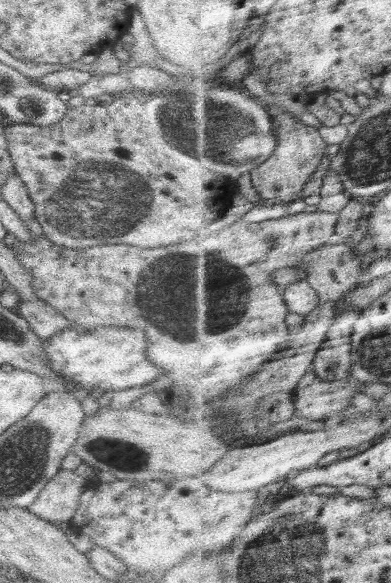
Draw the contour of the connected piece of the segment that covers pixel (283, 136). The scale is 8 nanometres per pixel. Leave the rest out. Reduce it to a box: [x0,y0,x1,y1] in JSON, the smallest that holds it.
[252,111,328,204]

